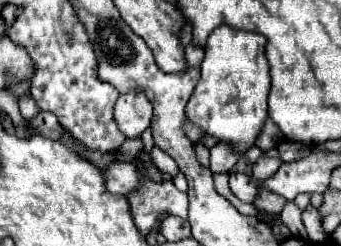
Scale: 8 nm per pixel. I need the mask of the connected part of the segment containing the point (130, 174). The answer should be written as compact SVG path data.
M113 161L105 169L99 167L105 179L105 187L111 189L111 193L121 193L125 195L127 191L133 191L137 185L137 169L133 163L123 163L123 161Z

